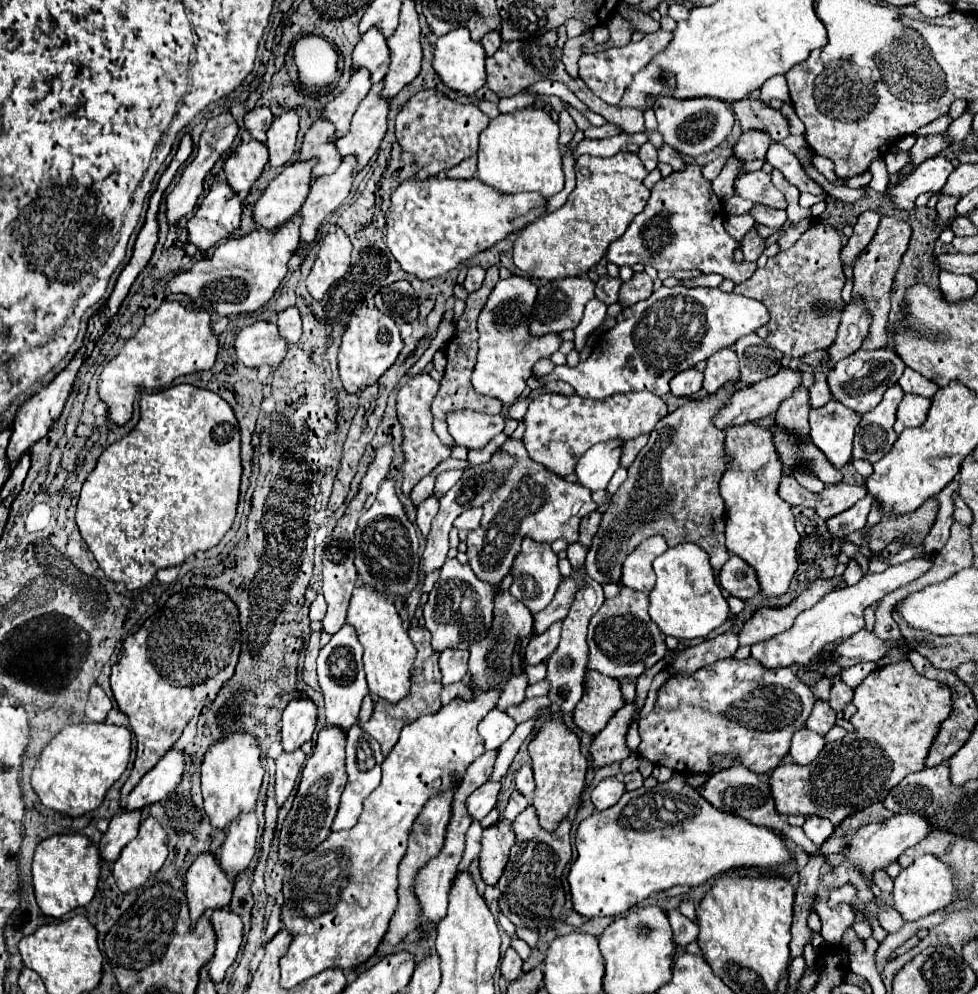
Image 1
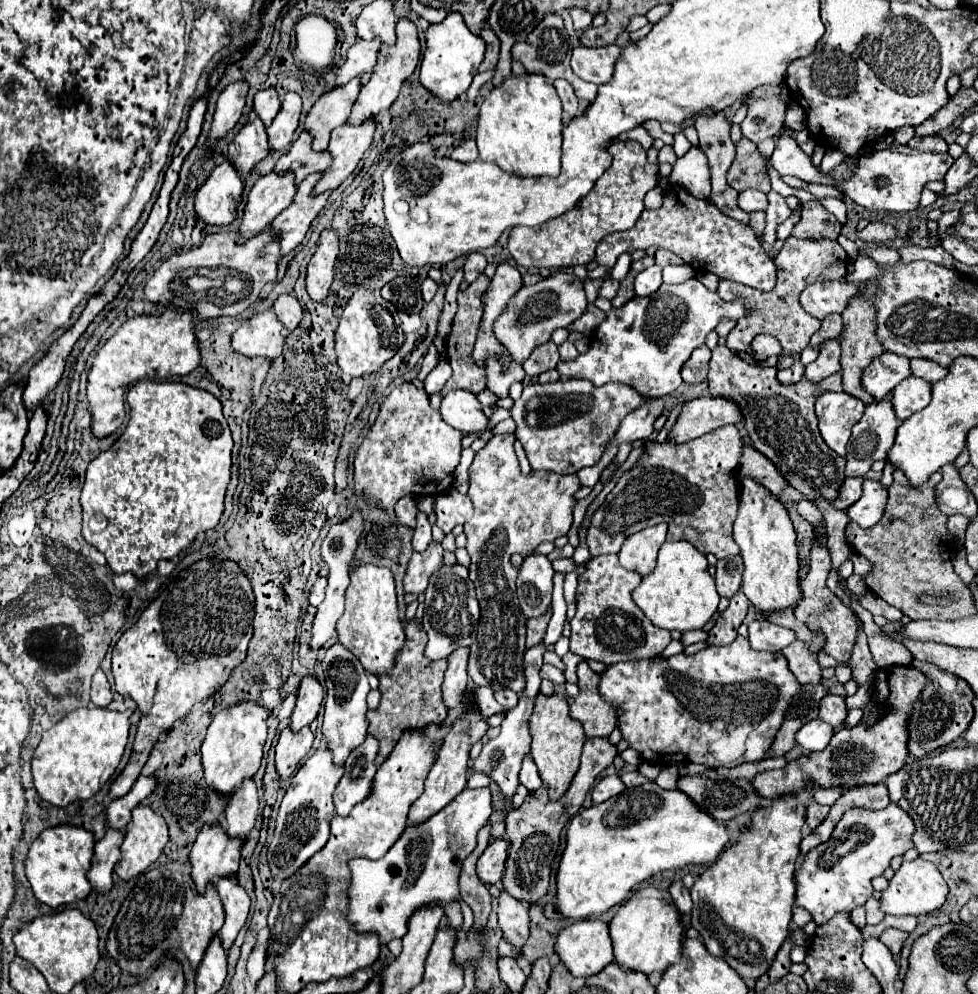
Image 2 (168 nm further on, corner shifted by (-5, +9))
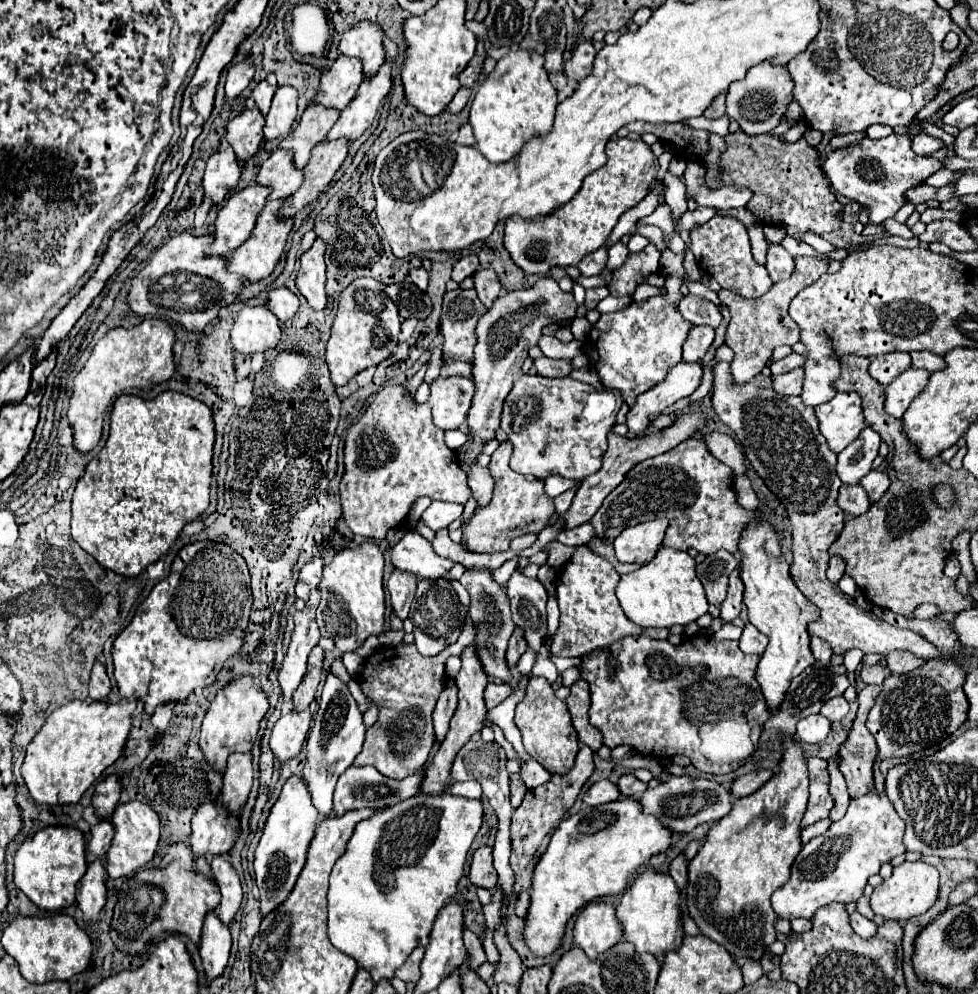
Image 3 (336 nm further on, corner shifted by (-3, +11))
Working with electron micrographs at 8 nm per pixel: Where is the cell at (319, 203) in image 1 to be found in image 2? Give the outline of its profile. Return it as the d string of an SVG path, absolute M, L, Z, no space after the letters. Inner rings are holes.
M311 174L297 186L297 194L293 204L283 210L275 220L273 220L273 234L281 242L281 254L291 252L295 246L301 244L305 238L311 222L317 218L321 208L327 204L327 198L331 192L323 194L313 194L315 184L321 180L321 174Z

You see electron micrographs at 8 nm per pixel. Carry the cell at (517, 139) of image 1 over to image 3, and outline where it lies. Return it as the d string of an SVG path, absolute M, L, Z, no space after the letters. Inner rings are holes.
M517 48L505 54L481 82L471 102L469 124L475 132L475 146L489 162L501 164L511 160L531 136L551 130L559 100L543 64L545 60L537 52Z

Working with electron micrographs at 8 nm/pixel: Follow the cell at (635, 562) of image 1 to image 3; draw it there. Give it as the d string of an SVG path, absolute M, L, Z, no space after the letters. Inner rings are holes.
M657 518L653 522L641 522L637 526L627 526L615 540L615 556L619 562L639 562L645 564L657 554L667 530L667 520Z

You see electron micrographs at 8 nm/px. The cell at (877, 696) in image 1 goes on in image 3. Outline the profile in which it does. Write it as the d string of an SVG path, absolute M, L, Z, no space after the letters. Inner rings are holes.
M755 770L755 772L749 772L749 774L745 774L745 776L735 778L735 780L731 782L729 792L731 792L733 796L737 796L737 798L749 796L749 794L753 794L755 790L759 790L771 776L773 776L771 770Z

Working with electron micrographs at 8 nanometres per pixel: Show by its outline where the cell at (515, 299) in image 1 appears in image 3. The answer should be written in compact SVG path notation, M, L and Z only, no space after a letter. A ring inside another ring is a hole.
M479 268L479 270L473 274L473 284L475 284L473 288L475 288L479 300L481 300L487 308L491 308L491 304L495 302L495 298L497 298L499 292L501 292L501 282L497 280L495 272L493 272L493 270L483 270L483 268Z

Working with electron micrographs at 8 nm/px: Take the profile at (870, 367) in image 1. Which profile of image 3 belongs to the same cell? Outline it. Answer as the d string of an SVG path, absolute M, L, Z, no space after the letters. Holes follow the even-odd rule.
M891 352L891 354L881 354L871 358L869 374L883 386L887 386L893 376L899 376L899 372L907 370L911 366L911 356L901 354L901 352Z

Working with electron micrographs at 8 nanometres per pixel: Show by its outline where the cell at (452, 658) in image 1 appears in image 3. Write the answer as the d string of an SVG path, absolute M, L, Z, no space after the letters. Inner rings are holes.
M449 680L443 692L439 694L437 706L433 710L433 726L435 726L435 740L437 744L443 742L447 730L449 730L449 720L455 714L457 708L457 692L455 692L455 682Z

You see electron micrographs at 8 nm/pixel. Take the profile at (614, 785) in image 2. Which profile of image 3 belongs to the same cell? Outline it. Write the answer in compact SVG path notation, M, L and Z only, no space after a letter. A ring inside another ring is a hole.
M599 780L585 792L583 802L587 806L599 806L599 804L615 802L617 798L619 798L619 788L609 780Z

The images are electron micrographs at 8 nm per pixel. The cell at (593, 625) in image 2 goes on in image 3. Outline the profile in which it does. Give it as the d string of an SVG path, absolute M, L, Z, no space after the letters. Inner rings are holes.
M589 546L575 548L573 556L561 566L557 574L557 602L559 602L559 628L553 634L551 654L553 656L585 656L587 652L595 648L607 648L607 644L613 644L615 640L621 640L629 634L645 634L657 640L667 640L669 630L667 628L639 628L637 624L631 624L623 610L619 608L619 602L615 600L615 584L619 582L619 574L615 572L613 564L595 554Z

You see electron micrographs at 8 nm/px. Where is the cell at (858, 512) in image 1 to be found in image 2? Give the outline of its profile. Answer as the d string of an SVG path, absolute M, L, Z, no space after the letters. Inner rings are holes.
M865 480L861 498L853 506L849 506L845 514L849 516L851 522L859 524L861 528L871 528L881 520L885 504L887 504L885 488L875 480Z

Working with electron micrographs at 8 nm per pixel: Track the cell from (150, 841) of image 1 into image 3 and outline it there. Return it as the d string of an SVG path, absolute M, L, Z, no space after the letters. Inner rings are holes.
M131 800L125 804L119 804L111 816L115 834L111 840L111 848L105 858L105 870L111 878L127 876L139 868L143 868L147 862L151 862L157 842L159 842L159 816L157 812L139 800Z

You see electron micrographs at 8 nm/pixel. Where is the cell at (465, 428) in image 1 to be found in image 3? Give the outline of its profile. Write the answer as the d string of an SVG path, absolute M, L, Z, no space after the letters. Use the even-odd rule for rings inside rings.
M439 376L429 384L429 400L433 424L441 430L455 430L463 424L467 410L471 408L473 382L463 376Z

